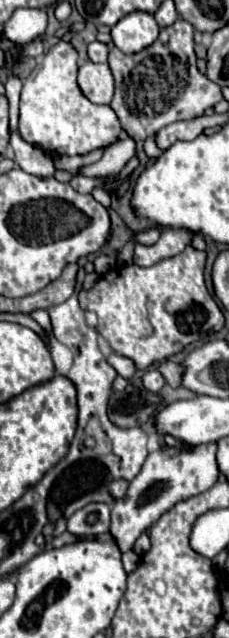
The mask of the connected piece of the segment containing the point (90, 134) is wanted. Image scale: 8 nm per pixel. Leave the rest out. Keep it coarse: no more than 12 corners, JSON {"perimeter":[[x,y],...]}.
{"perimeter":[[58,41],[26,77],[20,135],[58,155],[118,139],[110,105],[76,83]]}

